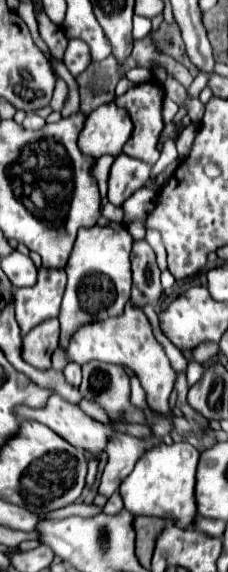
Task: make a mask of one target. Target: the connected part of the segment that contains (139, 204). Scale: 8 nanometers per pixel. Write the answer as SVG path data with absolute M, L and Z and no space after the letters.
M142 188L140 192L130 196L122 204L122 208L124 208L124 224L130 230L134 240L144 238L146 230L144 230L142 218L144 218L144 214L148 214L154 208L154 200L156 200L156 192L150 192L148 188Z

